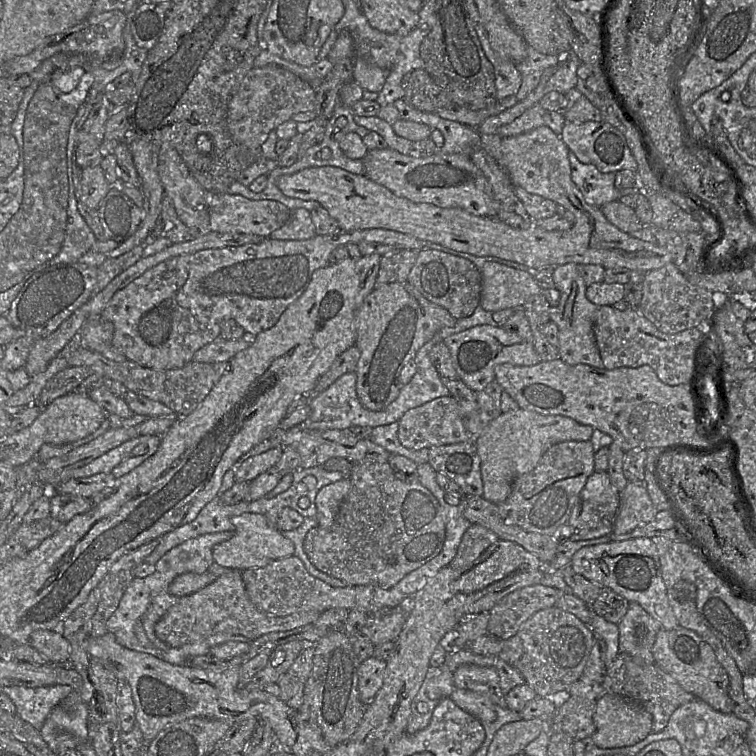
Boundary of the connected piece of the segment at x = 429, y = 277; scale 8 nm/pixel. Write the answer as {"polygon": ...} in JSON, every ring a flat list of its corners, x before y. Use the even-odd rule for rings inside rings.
{"polygon":[[424,248,417,252,417,260,407,281,427,300,445,308,455,319,469,317,480,305,482,276,476,265,466,258]]}

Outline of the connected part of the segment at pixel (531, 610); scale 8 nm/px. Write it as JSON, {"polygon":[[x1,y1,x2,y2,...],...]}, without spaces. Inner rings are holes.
{"polygon":[[536,584,517,589,489,610,487,633,507,640,536,612,556,606,563,592]]}

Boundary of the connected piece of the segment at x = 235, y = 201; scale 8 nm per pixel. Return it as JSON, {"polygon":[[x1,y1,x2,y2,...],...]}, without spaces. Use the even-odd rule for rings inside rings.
{"polygon":[[208,193,207,210,212,232,255,234,268,238,290,218,292,210,275,200,250,200,241,195]]}

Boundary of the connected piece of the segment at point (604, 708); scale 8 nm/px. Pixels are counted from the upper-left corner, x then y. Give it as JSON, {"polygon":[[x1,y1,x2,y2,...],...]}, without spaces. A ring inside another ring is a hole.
{"polygon":[[603,693,597,699,593,716,595,732,591,739,599,748,620,748,632,746,642,741,652,732,653,717,645,707,636,701,609,693]]}

